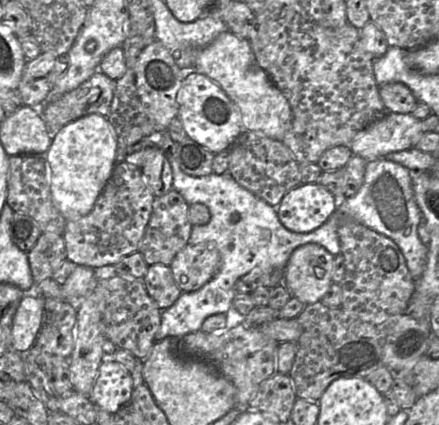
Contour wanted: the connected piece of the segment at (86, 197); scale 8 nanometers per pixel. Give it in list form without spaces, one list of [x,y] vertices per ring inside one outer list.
[[[92,113],[64,125],[52,138],[45,153],[53,202],[66,221],[87,215],[112,175],[116,164],[117,139],[107,117]]]

